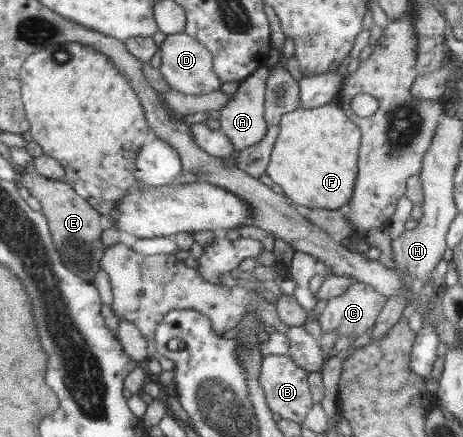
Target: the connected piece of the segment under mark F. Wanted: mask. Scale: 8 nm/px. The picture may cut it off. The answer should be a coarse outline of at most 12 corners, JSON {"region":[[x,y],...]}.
{"region":[[339,103],[283,114],[266,174],[299,209],[349,204],[361,131]]}

